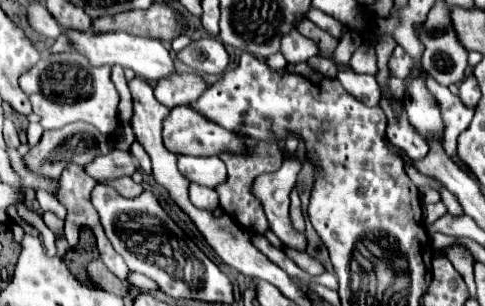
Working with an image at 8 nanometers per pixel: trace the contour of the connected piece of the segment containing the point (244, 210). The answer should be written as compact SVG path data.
M240 135L243 139L243 143L247 145L249 149L249 157L237 157L237 155L229 155L229 153L221 153L221 159L225 161L227 165L227 173L229 173L229 179L219 185L215 191L219 193L219 201L221 201L221 209L231 215L235 221L239 221L239 225L247 231L253 231L253 233L263 233L265 229L269 229L267 225L267 219L265 219L265 213L263 213L263 207L261 203L251 195L251 183L257 175L261 173L269 173L269 171L277 171L283 163L283 149L277 141L259 141L247 135Z

